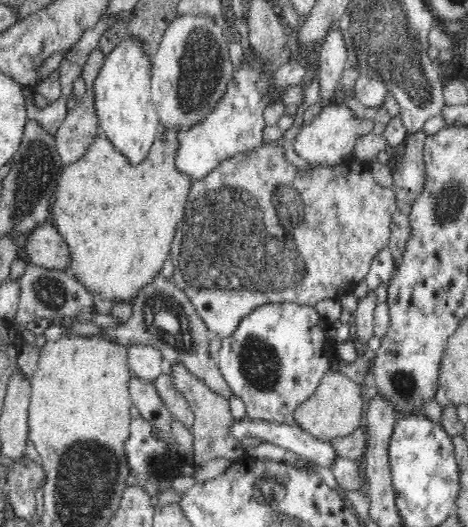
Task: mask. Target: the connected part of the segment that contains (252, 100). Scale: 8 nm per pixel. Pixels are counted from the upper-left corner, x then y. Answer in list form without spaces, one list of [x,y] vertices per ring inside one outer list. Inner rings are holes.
[[[255,58],[255,66],[243,64],[243,68],[237,68],[232,74],[232,82],[223,92],[219,105],[197,124],[191,128],[178,131],[178,151],[176,164],[179,173],[187,174],[192,181],[203,181],[213,170],[220,166],[223,160],[227,160],[235,154],[245,152],[263,143],[263,129],[265,121],[263,113],[265,102],[263,94],[269,92],[269,78],[263,74],[263,58]]]

